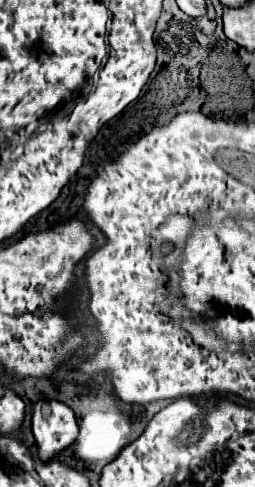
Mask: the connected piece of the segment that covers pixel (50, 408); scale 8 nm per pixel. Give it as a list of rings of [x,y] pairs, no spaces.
[[[39,401],[33,409],[33,435],[39,447],[39,459],[41,461],[51,461],[55,455],[59,455],[63,449],[71,447],[77,439],[79,425],[73,415],[73,411],[59,401]]]

